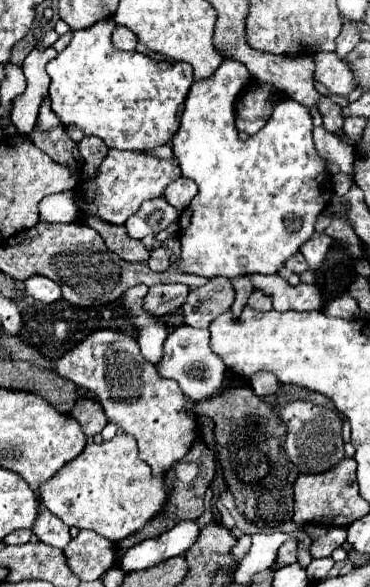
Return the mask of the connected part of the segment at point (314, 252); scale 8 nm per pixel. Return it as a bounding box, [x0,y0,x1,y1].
[301,233,331,271]

